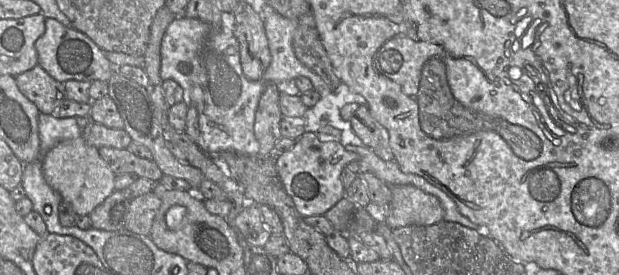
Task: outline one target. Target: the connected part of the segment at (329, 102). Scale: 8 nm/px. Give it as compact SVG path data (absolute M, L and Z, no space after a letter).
M341 85L335 91L321 95L319 101L308 107L303 115L305 132L317 134L322 126L332 125L334 127L340 124L340 109L343 105L357 102L363 104L362 96L353 93L345 85Z

